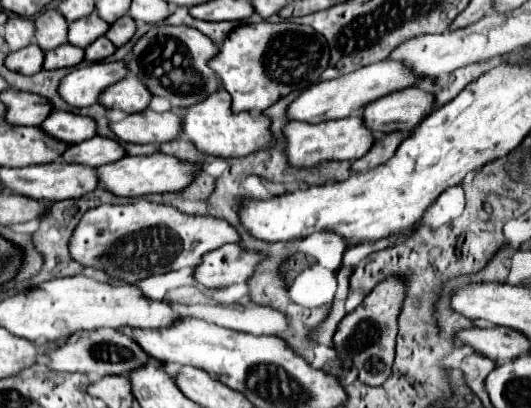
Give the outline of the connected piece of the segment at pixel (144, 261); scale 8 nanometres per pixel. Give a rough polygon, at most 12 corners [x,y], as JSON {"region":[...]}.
{"region":[[140,200],[88,210],[70,254],[120,284],[200,264],[240,234]]}

